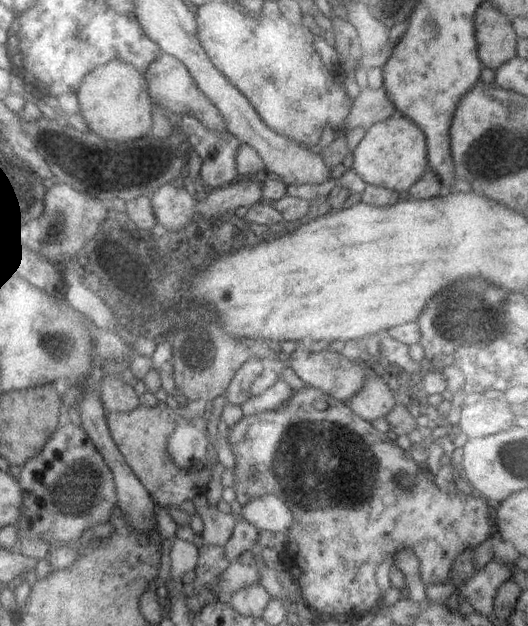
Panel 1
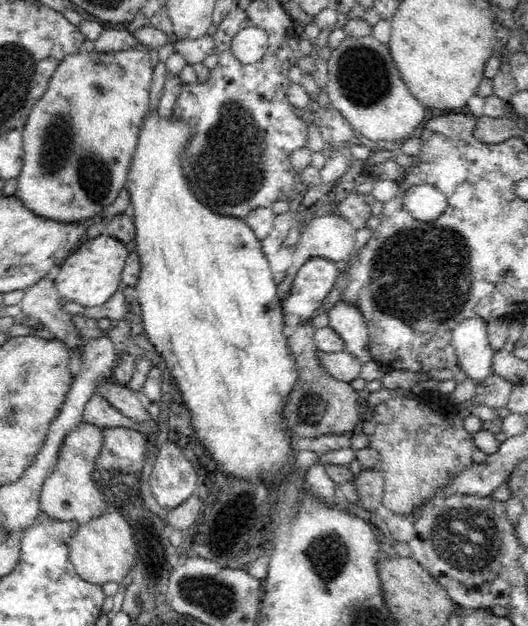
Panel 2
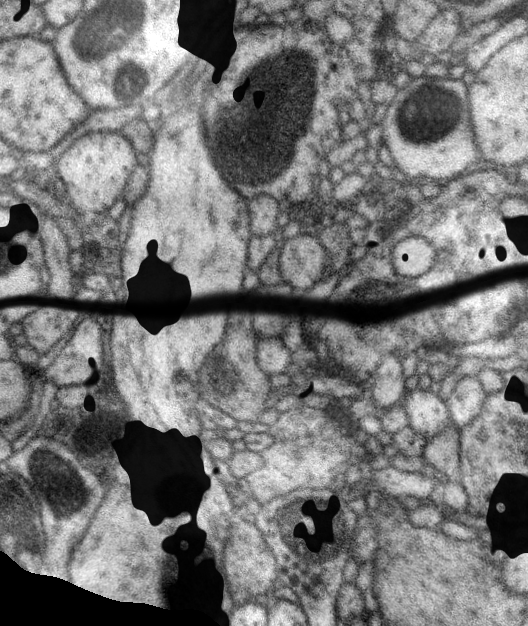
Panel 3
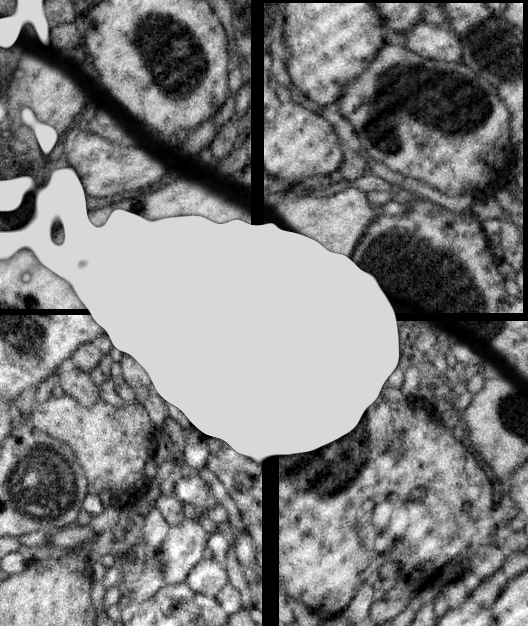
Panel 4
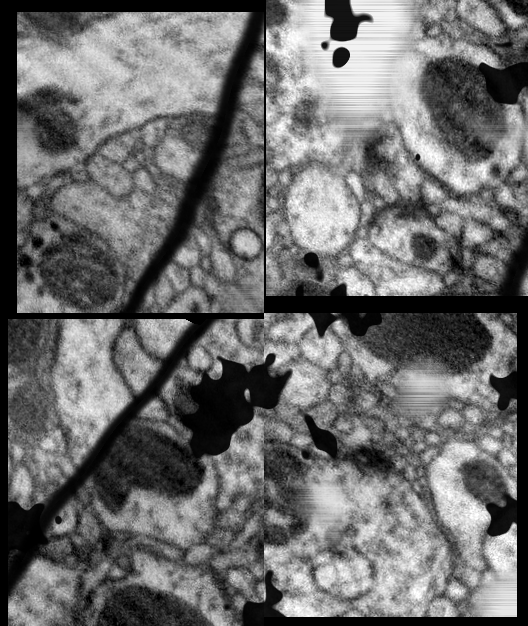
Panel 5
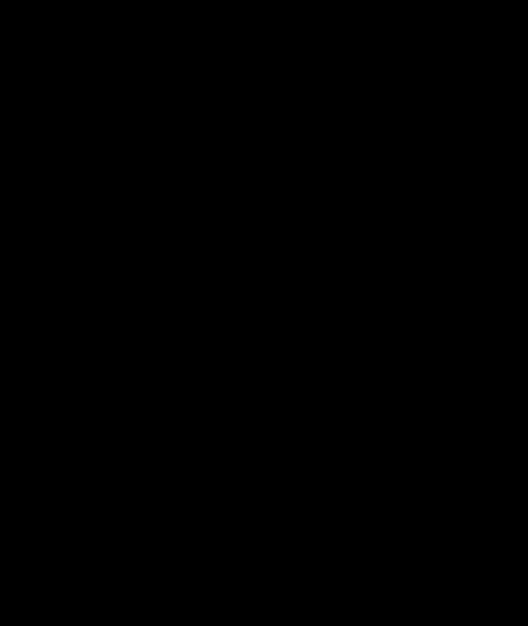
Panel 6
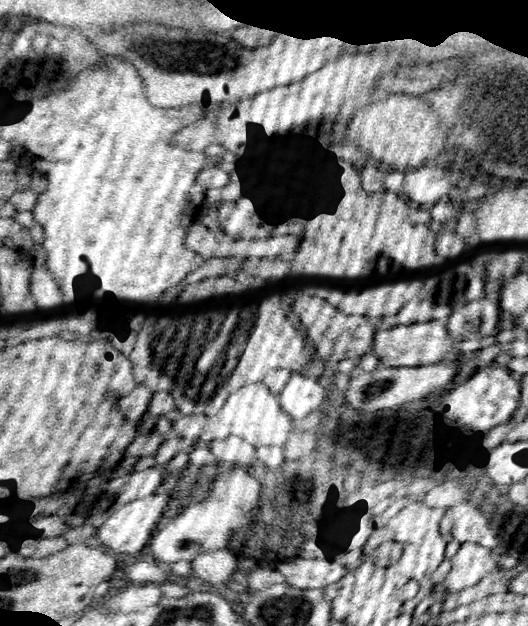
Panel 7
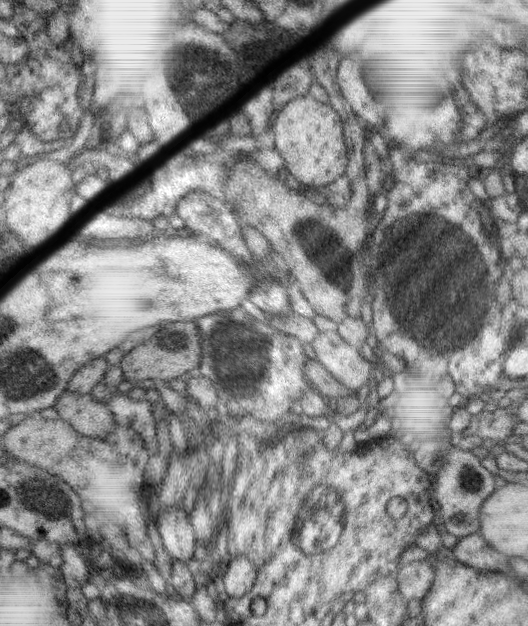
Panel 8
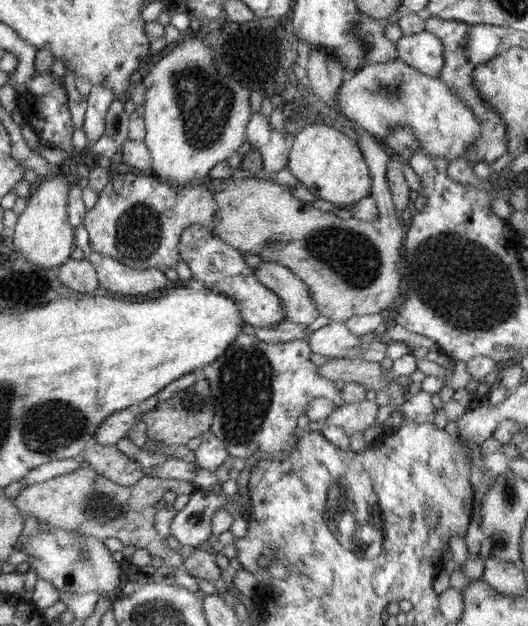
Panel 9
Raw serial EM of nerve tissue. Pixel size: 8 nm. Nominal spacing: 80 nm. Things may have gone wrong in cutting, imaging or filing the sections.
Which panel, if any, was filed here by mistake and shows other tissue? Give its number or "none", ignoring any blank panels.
7

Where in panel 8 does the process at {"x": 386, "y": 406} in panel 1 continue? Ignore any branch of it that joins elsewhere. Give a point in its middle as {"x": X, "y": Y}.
{"x": 346, "y": 364}

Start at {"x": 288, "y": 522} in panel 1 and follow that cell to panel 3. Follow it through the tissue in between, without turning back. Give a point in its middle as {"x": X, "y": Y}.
{"x": 390, "y": 387}

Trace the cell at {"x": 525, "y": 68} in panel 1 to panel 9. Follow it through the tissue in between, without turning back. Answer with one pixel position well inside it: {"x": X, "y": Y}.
{"x": 419, "y": 50}

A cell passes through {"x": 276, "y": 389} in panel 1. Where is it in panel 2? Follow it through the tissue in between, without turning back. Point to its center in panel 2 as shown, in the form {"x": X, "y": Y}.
{"x": 344, "y": 318}

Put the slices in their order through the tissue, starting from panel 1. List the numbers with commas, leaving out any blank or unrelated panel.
1, 2, 3, 4, 5, 8, 9

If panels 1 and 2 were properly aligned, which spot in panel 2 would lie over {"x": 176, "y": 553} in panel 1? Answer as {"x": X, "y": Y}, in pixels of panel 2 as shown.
{"x": 516, "y": 432}

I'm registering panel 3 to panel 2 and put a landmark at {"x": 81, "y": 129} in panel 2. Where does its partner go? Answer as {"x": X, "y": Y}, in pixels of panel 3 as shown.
{"x": 139, "y": 22}

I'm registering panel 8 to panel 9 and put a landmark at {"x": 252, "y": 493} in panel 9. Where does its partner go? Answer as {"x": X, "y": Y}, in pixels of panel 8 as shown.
{"x": 232, "y": 490}

